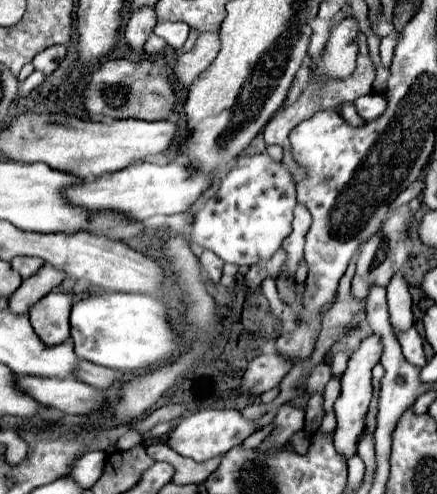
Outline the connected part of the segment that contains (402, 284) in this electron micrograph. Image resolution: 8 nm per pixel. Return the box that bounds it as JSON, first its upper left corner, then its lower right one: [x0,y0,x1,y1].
[387,273,413,333]

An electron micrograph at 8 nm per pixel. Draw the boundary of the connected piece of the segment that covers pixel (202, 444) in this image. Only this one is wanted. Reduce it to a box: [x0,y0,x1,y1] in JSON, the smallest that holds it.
[167,409,273,463]

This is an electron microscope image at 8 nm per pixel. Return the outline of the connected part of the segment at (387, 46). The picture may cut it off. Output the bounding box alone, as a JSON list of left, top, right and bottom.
[381,33,399,67]

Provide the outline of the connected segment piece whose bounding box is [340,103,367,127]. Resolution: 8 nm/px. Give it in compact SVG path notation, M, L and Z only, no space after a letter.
M347 103L341 106L340 113L344 119L354 127L365 127L365 119L359 117L353 103Z

